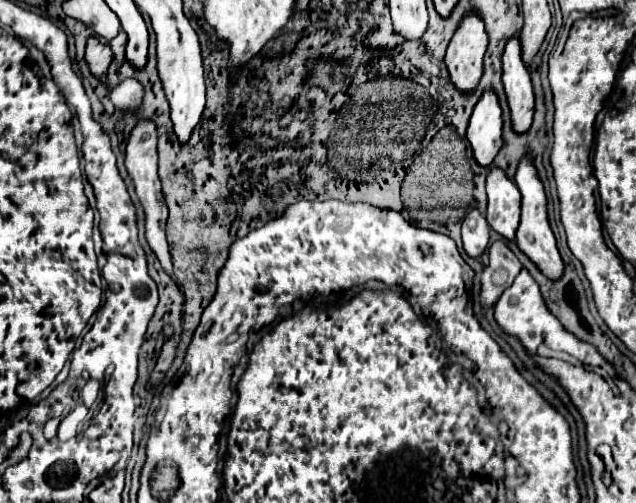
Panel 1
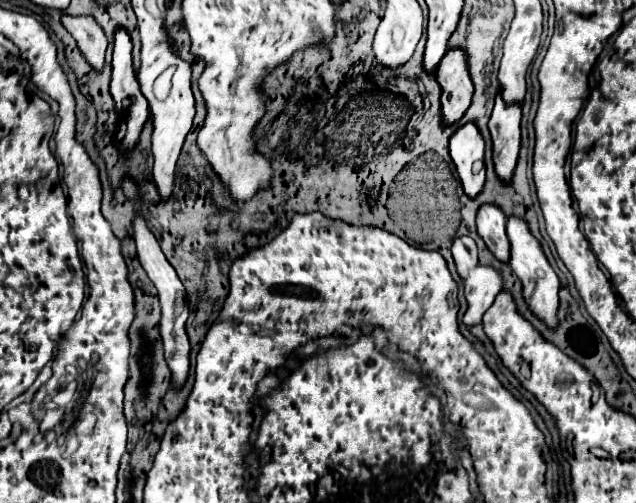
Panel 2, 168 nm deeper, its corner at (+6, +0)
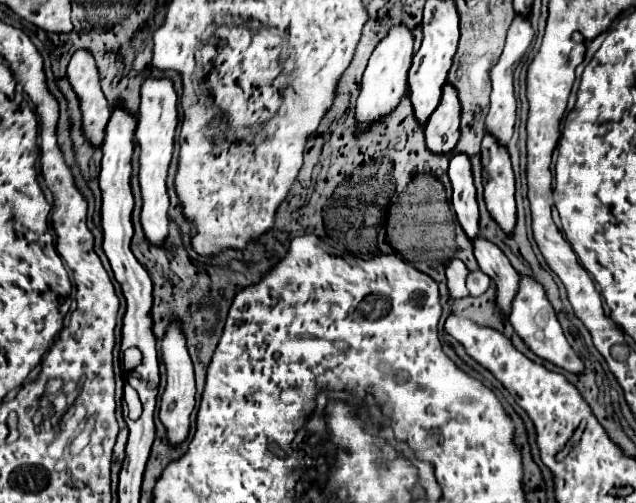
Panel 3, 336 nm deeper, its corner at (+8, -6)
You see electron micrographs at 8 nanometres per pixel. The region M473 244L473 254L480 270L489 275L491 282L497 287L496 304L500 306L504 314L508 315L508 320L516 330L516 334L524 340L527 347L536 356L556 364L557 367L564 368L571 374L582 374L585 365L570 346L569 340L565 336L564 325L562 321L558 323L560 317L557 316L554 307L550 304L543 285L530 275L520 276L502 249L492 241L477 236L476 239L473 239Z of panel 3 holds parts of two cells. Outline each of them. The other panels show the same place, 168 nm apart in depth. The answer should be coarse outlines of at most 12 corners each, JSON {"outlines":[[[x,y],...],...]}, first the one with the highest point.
{"outlines":[[[477,236],[473,254],[497,287],[496,304],[509,315],[520,274],[502,249]],[[519,279],[508,320],[536,356],[582,374],[543,285]]]}

